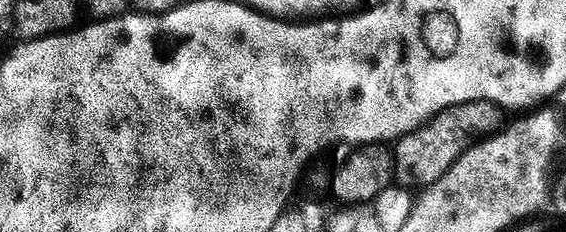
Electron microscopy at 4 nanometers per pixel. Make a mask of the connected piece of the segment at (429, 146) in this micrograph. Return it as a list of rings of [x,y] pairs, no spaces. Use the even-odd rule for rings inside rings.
[[[467,101],[461,105],[451,105],[437,117],[430,118],[425,125],[395,142],[391,150],[395,184],[404,187],[407,181],[412,181],[412,177],[425,185],[434,184],[432,177],[436,178],[436,173],[446,175],[444,165],[450,168],[448,161],[454,164],[477,138],[491,134],[501,124],[500,116],[502,110],[493,101]]]

